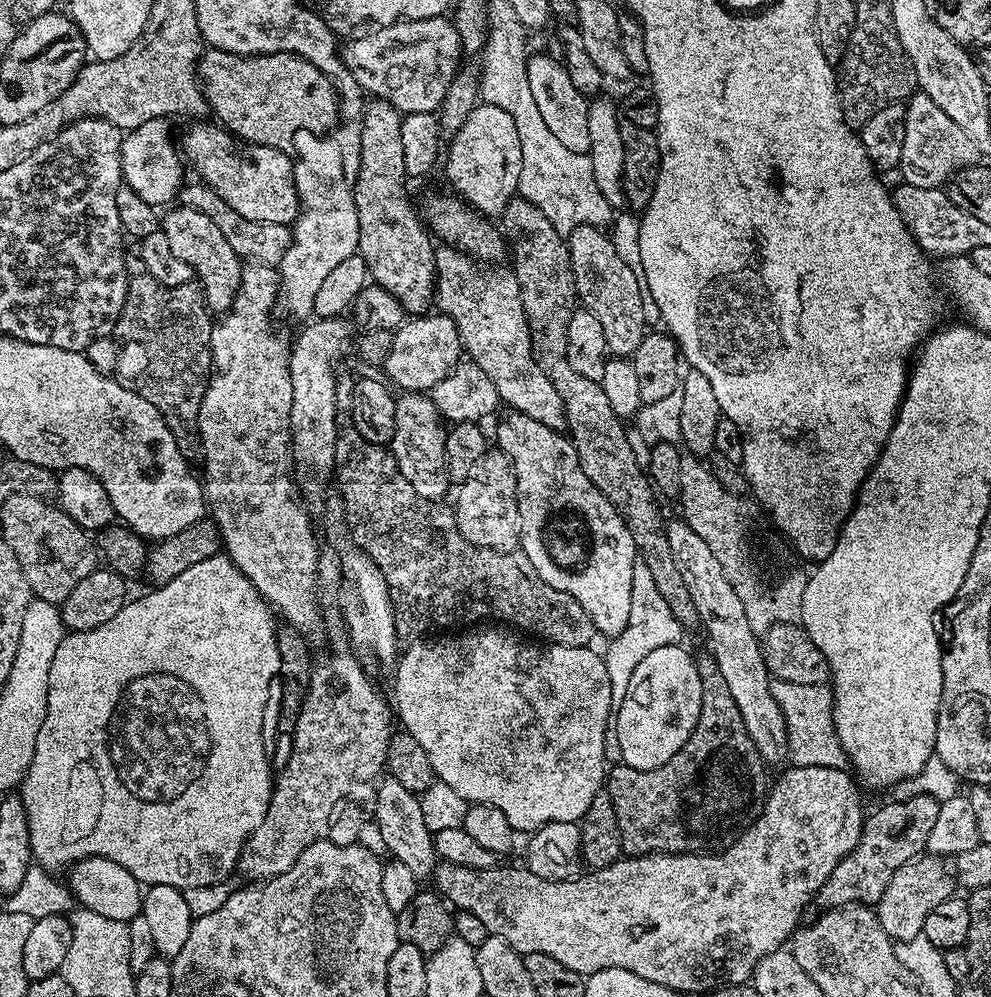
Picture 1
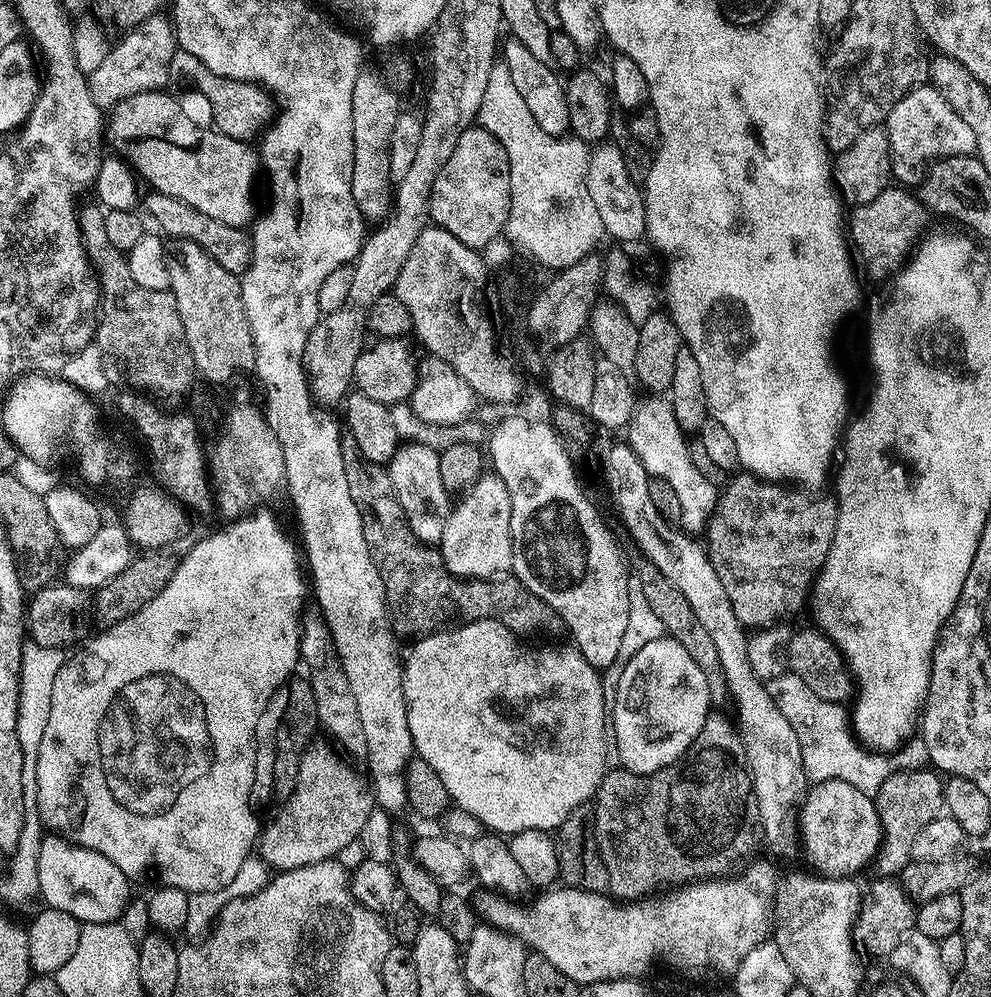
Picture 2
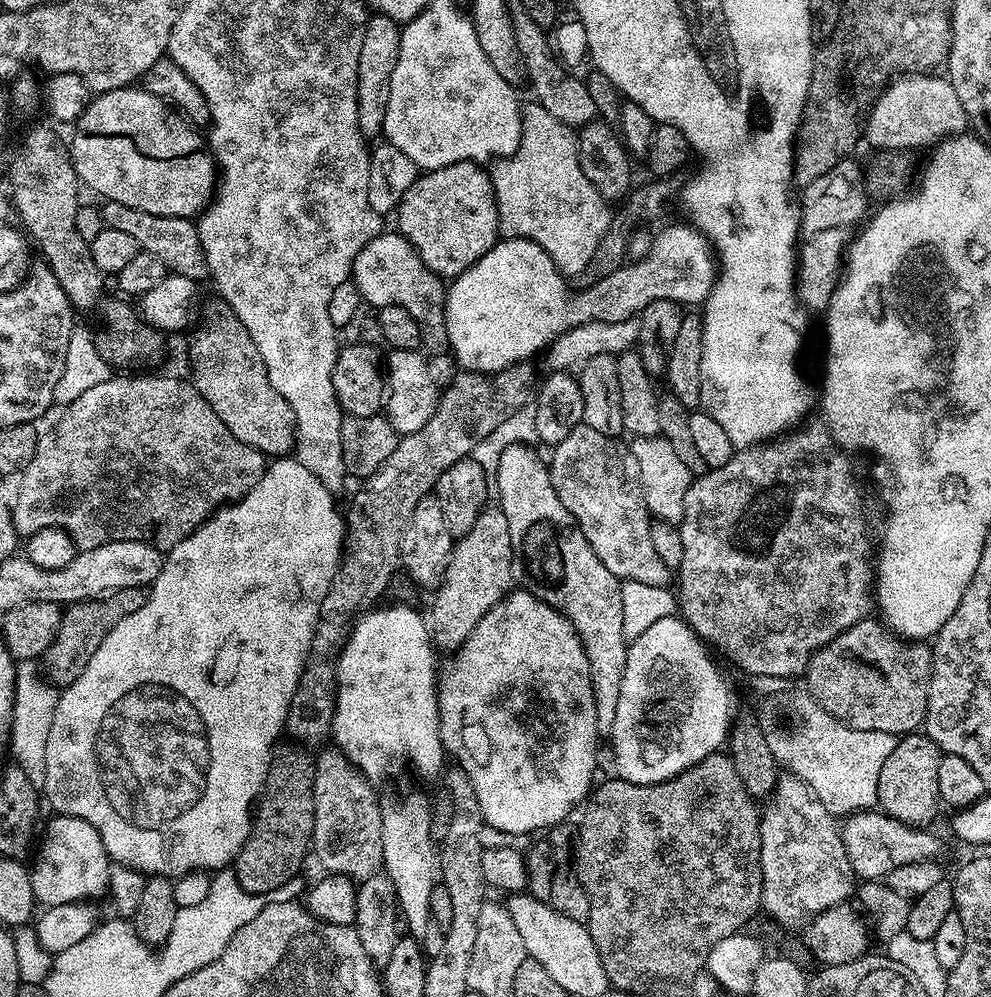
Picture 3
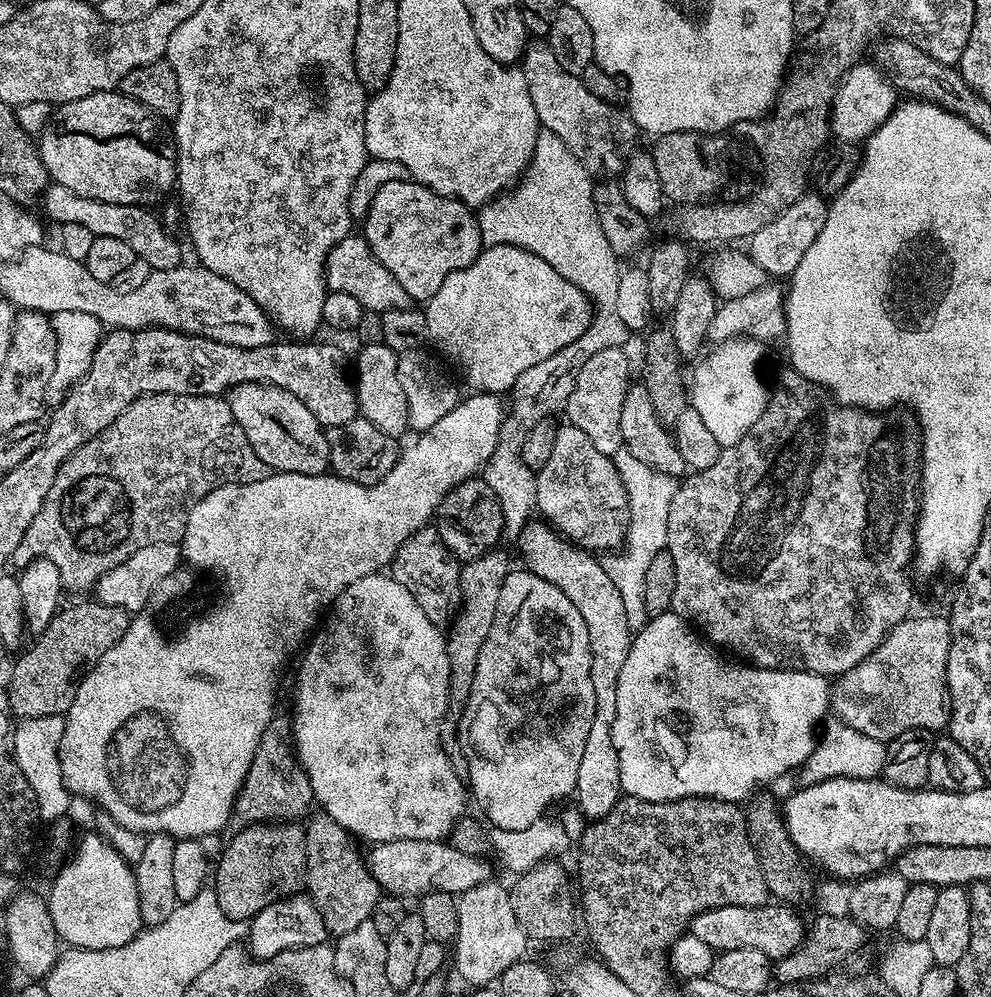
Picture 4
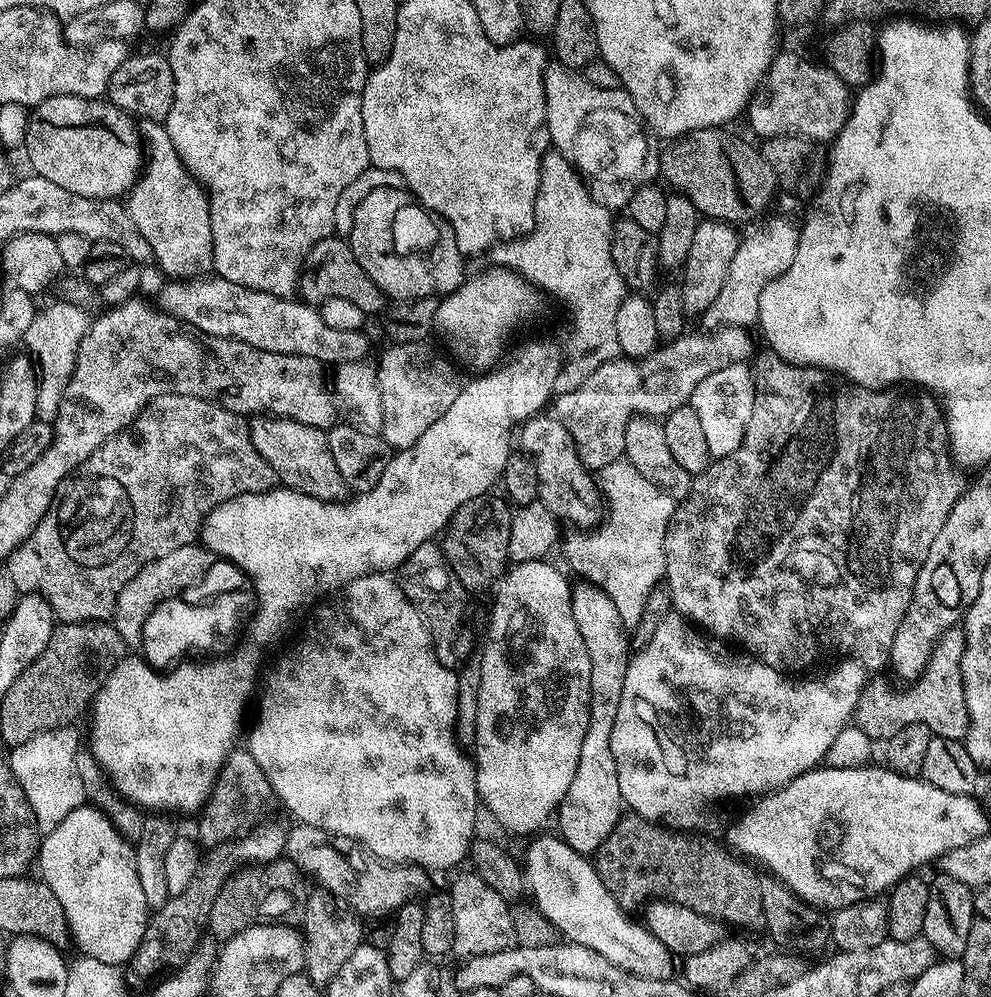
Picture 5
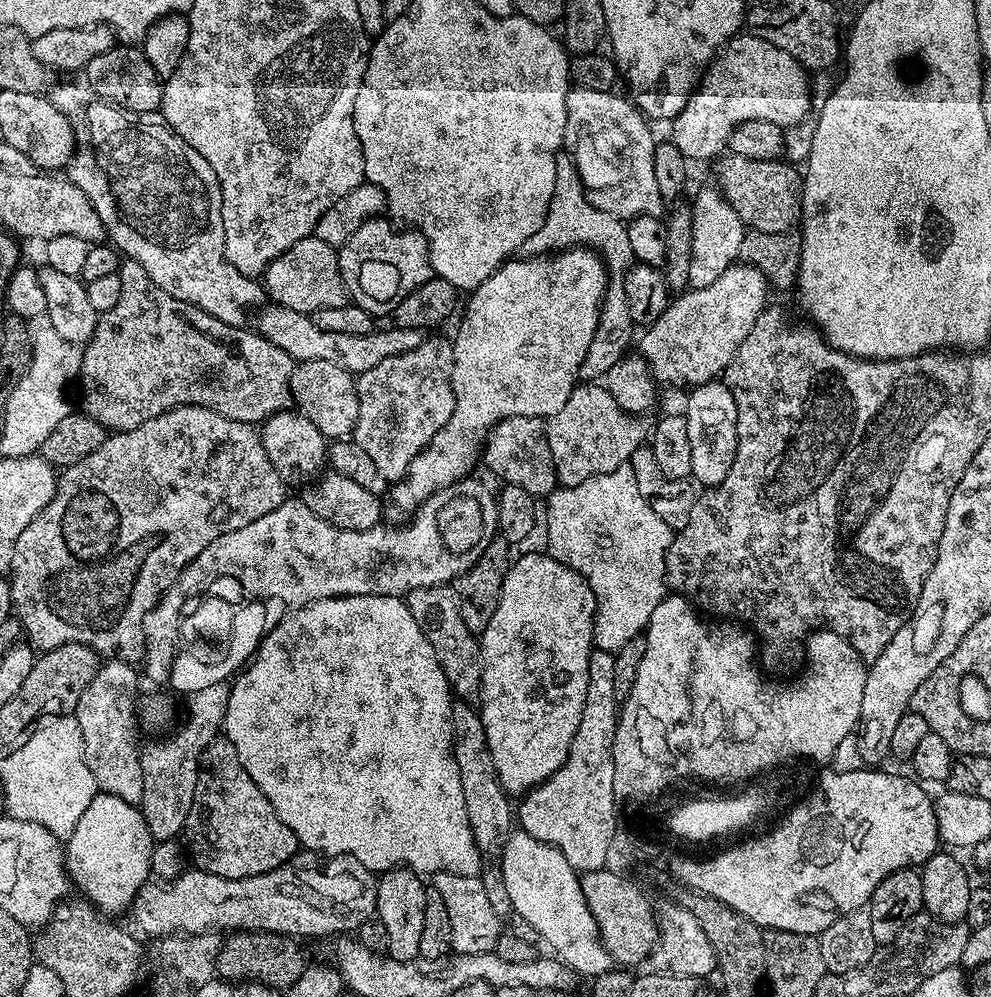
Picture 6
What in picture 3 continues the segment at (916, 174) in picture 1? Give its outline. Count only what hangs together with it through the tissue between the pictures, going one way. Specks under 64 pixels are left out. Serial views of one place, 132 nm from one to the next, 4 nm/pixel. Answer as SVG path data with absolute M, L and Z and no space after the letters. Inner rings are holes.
M909 74L893 79L875 97L866 113L866 140L876 150L927 149L947 140L949 136L961 135L969 124L966 110L962 110L962 102L958 102L958 94L954 94L954 86L948 79L940 74Z

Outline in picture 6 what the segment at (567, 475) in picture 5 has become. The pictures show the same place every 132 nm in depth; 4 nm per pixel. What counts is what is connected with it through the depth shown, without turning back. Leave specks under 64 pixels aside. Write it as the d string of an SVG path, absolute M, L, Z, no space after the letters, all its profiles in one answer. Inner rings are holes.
M507 416L499 420L482 445L482 464L501 476L504 484L522 486L522 490L537 498L547 498L558 487L546 424L539 416Z

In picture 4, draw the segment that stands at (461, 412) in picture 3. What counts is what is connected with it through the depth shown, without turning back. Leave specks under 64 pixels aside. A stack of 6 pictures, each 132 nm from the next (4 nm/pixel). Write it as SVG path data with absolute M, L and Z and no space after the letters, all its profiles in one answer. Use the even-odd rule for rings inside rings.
M273 715L266 726L254 754L254 762L244 779L244 785L236 796L230 821L233 829L249 828L251 824L269 822L296 822L309 815L308 807L313 807L312 787L308 775L300 767L296 758L292 738L292 720L287 715ZM308 812L308 813L307 813Z

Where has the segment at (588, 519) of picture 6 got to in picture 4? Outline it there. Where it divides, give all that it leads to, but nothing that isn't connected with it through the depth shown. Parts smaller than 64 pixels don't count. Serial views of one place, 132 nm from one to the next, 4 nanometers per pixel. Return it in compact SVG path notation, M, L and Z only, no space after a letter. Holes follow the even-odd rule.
M623 446L616 451L614 463L624 489L628 491L628 532L624 536L622 550L605 555L602 563L606 574L610 574L610 582L614 582L614 586L618 586L618 594L622 594L628 627L639 630L650 619L646 603L643 602L646 570L649 569L650 560L668 547L668 515L670 502L674 502L677 481L646 466L646 462L638 462L638 458L634 458L634 454L630 454Z

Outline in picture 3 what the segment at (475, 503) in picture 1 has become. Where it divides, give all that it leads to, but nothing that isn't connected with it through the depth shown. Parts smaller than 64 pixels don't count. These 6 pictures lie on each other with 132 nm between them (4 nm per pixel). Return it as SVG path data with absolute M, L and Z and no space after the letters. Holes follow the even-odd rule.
M499 506L485 507L474 522L474 526L470 526L468 533L455 541L452 554L448 558L448 565L444 571L444 578L440 581L440 587L434 592L436 601L433 602L432 609L426 612L426 623L428 632L432 635L433 645L439 651L441 648L445 654L457 652L462 646L462 642L466 642L466 638L470 638L474 626L478 626L478 622L482 622L486 613L503 596L508 595L513 584L510 526L506 526L506 514Z

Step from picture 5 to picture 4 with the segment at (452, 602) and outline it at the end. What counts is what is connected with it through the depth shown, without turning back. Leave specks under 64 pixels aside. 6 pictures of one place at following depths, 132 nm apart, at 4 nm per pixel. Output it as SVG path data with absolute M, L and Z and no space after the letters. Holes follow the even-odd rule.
M425 526L418 529L396 551L396 556L390 565L390 575L398 582L402 582L402 586L406 586L410 594L414 594L414 602L422 606L426 618L430 618L440 626L443 625L444 619L447 621L453 615L452 599L455 601L460 591L461 567L461 561L453 556L446 542L442 542L438 530L434 526Z

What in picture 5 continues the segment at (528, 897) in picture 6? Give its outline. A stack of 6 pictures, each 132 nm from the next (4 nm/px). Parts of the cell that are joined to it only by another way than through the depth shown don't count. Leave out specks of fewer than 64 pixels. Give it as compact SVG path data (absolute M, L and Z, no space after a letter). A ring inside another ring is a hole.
M540 834L531 841L524 860L522 856L522 871L526 885L527 895L532 895L531 903L536 911L540 912L556 928L557 933L567 943L586 946L606 958L614 966L630 969L635 976L648 976L651 980L665 979L664 963L670 959L670 953L658 938L654 938L647 927L641 923L635 924L627 916L625 909L619 900L606 890L602 878L596 872L596 865L587 855L576 852L566 841L560 839L559 835L544 836Z

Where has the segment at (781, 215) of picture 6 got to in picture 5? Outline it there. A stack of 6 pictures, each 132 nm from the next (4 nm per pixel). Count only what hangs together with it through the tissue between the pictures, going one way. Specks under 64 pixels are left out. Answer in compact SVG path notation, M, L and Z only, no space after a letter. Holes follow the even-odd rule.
M723 127L703 128L687 132L685 136L673 139L668 149L660 152L661 177L668 179L667 187L675 190L679 195L690 198L694 202L701 217L710 220L723 220L725 224L741 226L747 220L760 216L768 208L772 195L778 192L774 170L763 160L761 153L751 148L746 141L740 140L735 144L732 136Z

